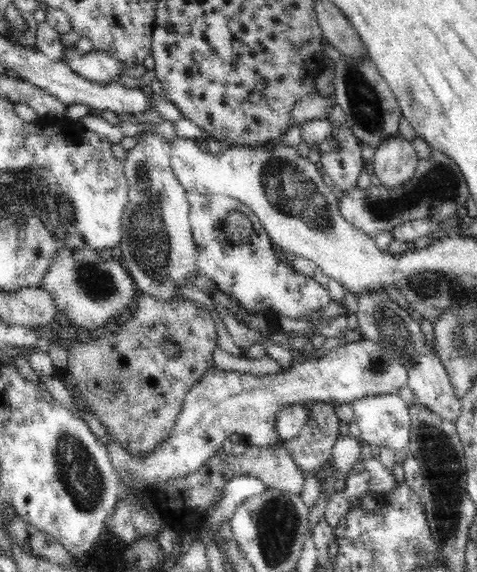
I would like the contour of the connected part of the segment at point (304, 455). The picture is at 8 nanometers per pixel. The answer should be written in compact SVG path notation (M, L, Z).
M305 402L306 409L311 411L308 415L310 419L300 434L289 441L283 442L285 449L291 454L295 464L303 470L303 473L315 472L317 467L329 461L332 456L332 447L335 445L339 434L339 418L337 417L335 408L337 404L327 402Z

